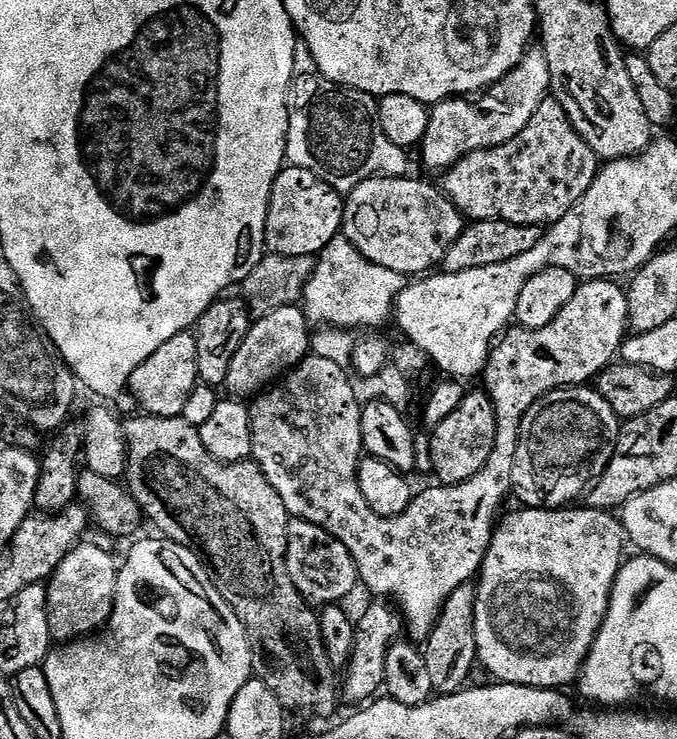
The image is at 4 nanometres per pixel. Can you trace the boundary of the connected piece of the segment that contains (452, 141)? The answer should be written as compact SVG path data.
M532 46L516 67L483 94L475 98L442 100L431 105L426 134L418 145L425 166L440 174L452 168L463 156L505 144L522 131L526 122L530 122L534 110L538 110L543 100L549 99L551 86L543 47Z

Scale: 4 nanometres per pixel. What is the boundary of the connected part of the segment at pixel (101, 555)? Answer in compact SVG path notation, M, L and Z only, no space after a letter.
M82 542L72 548L49 577L46 586L45 608L48 630L55 643L61 644L67 643L69 640L81 639L95 633L107 623L109 614L112 612L118 571L117 563L111 556L109 551L97 548L91 542Z

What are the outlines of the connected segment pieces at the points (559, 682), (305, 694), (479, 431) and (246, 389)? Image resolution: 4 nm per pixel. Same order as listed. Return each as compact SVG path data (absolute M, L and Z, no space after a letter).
M565 506L562 508L525 508L520 512L512 512L508 517L501 519L495 525L492 541L488 553L484 555L484 564L480 567L478 579L475 581L476 601L474 602L474 616L472 618L472 633L476 639L476 658L479 667L484 667L489 672L493 681L501 684L517 684L518 686L534 686L535 688L563 689L563 684L568 684L579 677L584 659L588 656L589 649L604 621L604 614L608 609L612 586L616 581L616 574L620 569L626 553L626 537L624 526L612 512L603 512L597 508L587 506Z
M139 415L130 417L128 421L125 419L122 425L124 445L128 448L126 487L140 504L141 513L152 519L153 526L160 531L157 533L163 539L172 541L181 553L186 554L194 565L197 585L219 601L221 617L225 621L236 620L237 626L244 631L248 660L252 663L251 675L268 687L281 708L289 713L334 715L336 696L338 700L338 676L320 640L321 625L317 613L311 612L313 609L292 585L284 568L284 547L288 542L290 517L282 498L278 498L274 486L270 486L260 467L251 459L233 464L215 460L202 446L199 427L184 421L182 416L162 418Z
M469 391L458 410L454 410L450 418L442 418L440 425L431 429L430 436L432 441L428 448L432 451L432 468L440 484L461 484L474 478L474 474L486 466L496 441L496 415L487 392Z
M299 305L279 307L259 317L249 327L246 338L231 359L225 389L228 388L231 391L229 393L236 398L253 397L299 364L309 353L310 347L310 322L303 309Z

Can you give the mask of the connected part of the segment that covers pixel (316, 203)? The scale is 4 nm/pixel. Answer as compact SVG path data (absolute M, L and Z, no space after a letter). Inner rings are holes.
M285 166L272 184L266 210L264 246L274 256L315 257L326 245L341 235L344 200L310 170Z

